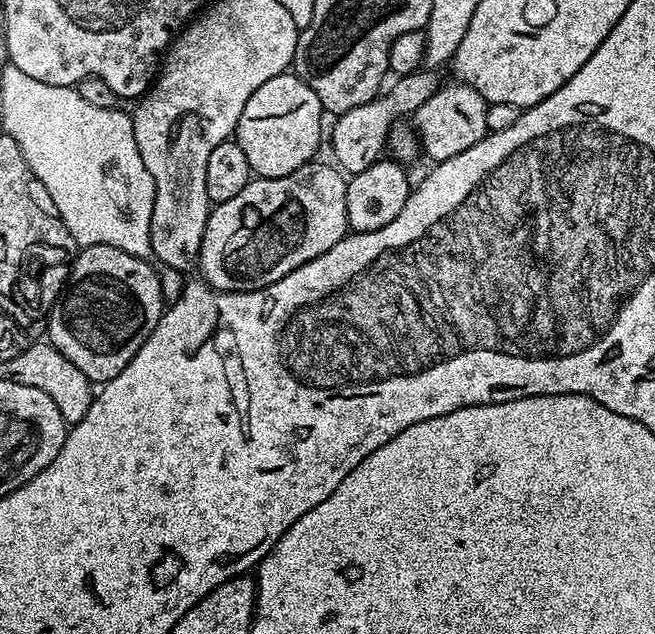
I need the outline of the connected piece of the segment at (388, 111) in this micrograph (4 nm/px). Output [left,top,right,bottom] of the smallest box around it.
[332,74,426,174]

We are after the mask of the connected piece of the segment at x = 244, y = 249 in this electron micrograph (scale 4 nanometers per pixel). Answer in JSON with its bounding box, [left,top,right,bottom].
[198,164,349,292]

